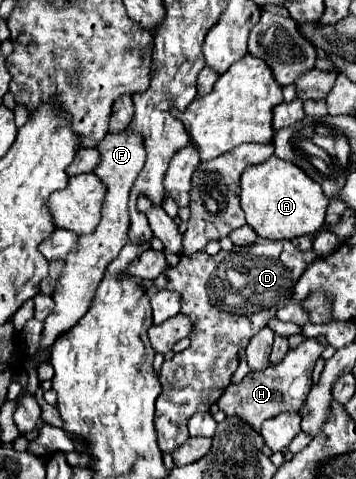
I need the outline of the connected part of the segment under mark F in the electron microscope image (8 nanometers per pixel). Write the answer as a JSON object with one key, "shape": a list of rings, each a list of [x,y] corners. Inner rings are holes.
{"shape":[[[120,131],[120,133],[108,133],[106,139],[98,143],[98,153],[100,153],[100,163],[94,169],[94,175],[102,181],[106,187],[106,195],[102,199],[102,209],[100,209],[100,223],[90,235],[80,235],[74,251],[70,251],[64,259],[64,269],[62,275],[54,287],[52,299],[54,299],[54,309],[44,321],[42,329],[42,339],[38,347],[38,357],[42,361],[48,361],[46,351],[54,345],[54,341],[70,331],[84,315],[86,309],[90,307],[90,301],[98,289],[98,283],[102,281],[102,275],[106,271],[106,265],[110,259],[116,259],[120,249],[126,245],[128,239],[128,193],[132,189],[134,179],[144,167],[144,147],[142,147],[142,137],[140,133],[134,131]]]}

